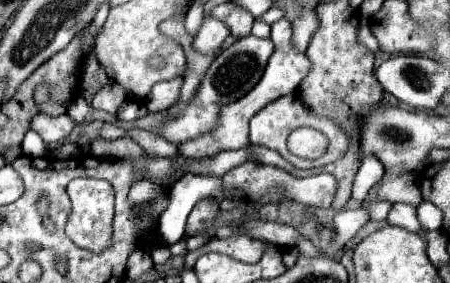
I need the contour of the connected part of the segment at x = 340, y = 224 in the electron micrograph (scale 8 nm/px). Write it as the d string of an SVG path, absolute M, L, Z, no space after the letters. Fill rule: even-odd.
M365 206L355 208L355 210L339 210L335 212L333 224L335 224L335 240L333 240L333 248L343 248L349 238L353 238L363 226L365 222L369 222L369 212L365 210Z

